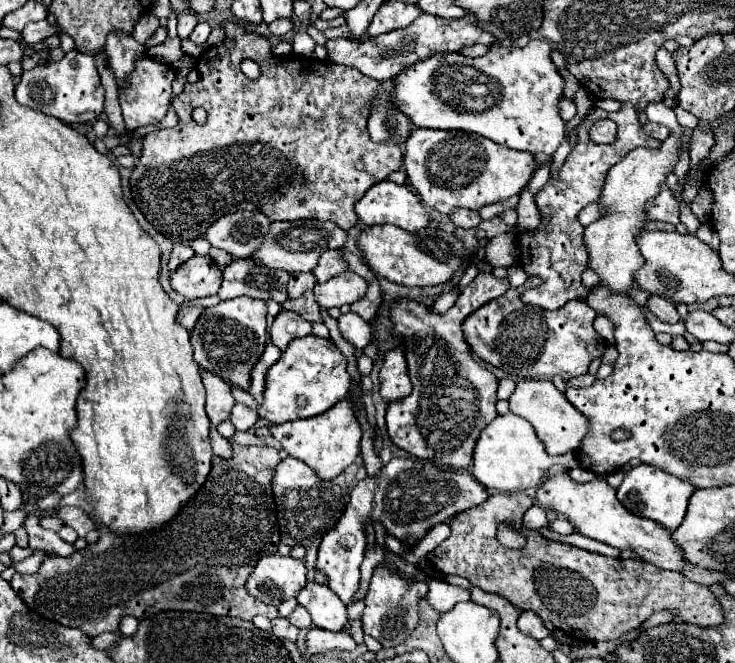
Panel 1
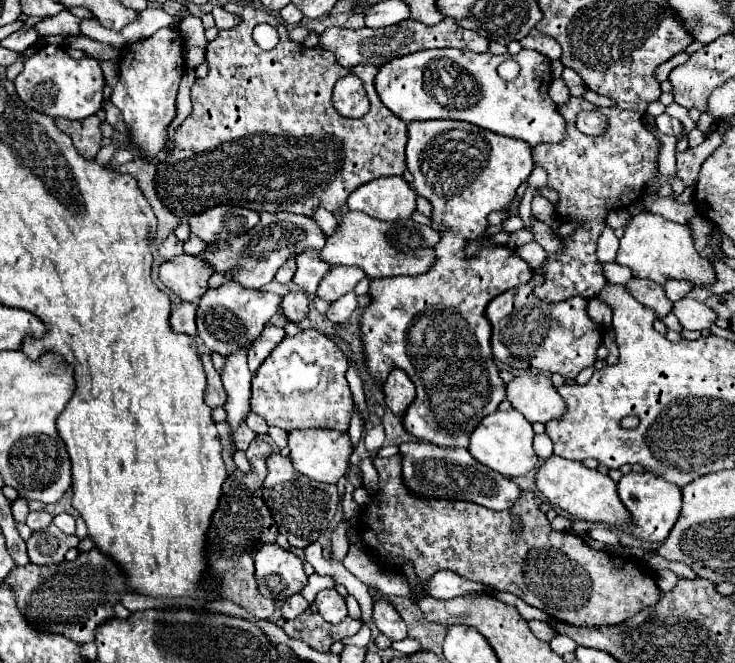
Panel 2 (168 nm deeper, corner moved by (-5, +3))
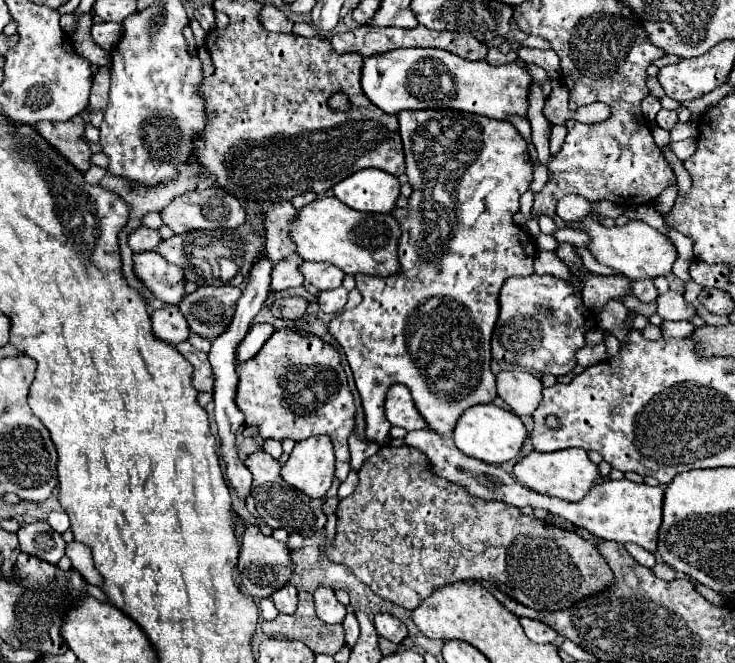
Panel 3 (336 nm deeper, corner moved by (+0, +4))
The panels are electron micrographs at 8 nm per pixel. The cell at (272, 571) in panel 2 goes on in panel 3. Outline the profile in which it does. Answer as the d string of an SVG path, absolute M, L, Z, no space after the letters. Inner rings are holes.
M247 525L247 531L243 535L241 543L241 553L239 553L239 573L241 573L241 583L247 589L251 597L271 597L277 589L287 585L291 577L295 575L295 563L289 555L289 549L285 543L261 535L259 527Z

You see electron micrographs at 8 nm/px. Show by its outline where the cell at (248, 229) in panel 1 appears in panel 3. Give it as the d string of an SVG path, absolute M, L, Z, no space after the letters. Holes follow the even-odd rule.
M205 187L201 191L187 191L185 195L173 199L173 203L161 211L167 227L175 231L175 235L185 235L197 229L235 229L247 221L247 213L239 201L235 201L229 193L217 187Z

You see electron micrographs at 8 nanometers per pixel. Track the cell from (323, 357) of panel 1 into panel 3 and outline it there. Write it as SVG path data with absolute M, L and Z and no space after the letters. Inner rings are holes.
M279 329L261 347L261 351L237 365L239 387L235 403L245 413L245 425L257 425L263 439L293 439L301 441L311 435L329 435L335 445L337 479L347 479L349 467L349 433L355 425L355 403L347 387L347 377L341 369L339 353L333 345L311 339L293 329ZM295 367L315 367L335 373L295 373Z

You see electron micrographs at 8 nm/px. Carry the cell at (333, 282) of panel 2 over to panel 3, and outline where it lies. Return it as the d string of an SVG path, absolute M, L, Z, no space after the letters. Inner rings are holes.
M303 263L299 269L301 269L303 277L311 285L315 285L319 291L337 289L337 287L341 287L341 283L345 279L345 273L331 263Z

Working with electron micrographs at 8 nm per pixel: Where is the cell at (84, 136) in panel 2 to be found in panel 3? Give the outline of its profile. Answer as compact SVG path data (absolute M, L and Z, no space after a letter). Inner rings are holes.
M81 115L71 121L41 121L37 123L37 131L63 155L67 157L79 171L89 169L91 149L85 139L85 121Z

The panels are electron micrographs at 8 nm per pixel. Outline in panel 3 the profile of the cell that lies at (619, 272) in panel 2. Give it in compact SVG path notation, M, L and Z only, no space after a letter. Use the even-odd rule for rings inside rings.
M565 227L564 229L558 229L553 236L559 243L567 242L573 246L588 248L590 242L589 236L572 227Z

